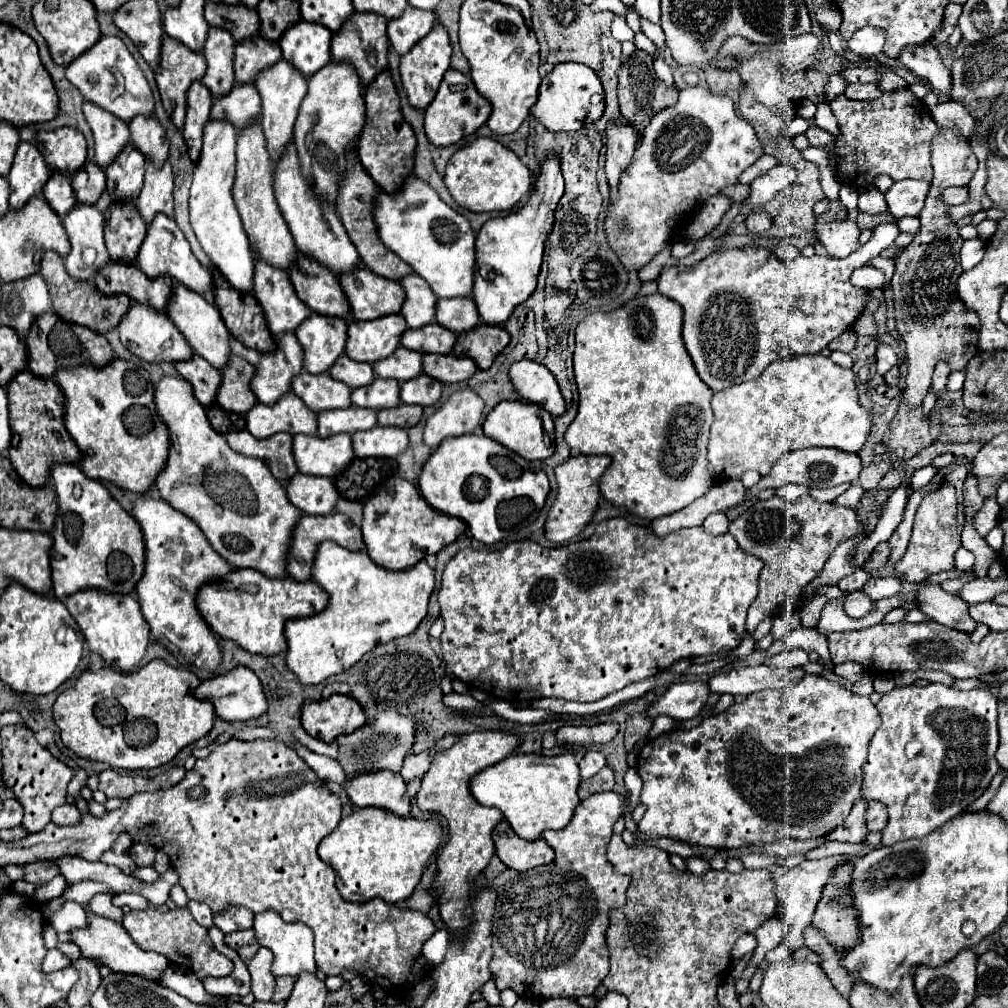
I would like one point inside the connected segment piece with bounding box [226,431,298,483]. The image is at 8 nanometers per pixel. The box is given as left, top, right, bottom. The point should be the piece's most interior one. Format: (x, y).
(276, 452)

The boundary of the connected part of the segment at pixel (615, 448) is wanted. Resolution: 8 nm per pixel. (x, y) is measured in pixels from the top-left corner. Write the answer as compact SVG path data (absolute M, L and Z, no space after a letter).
M658 293L646 295L646 297L636 295L626 305L612 309L608 313L590 313L576 327L574 377L576 377L576 385L578 385L580 403L578 403L578 415L566 429L564 437L566 437L566 443L570 445L570 449L576 453L586 453L586 455L604 453L614 459L614 470L606 470L599 483L599 489L608 501L612 501L618 507L628 509L630 513L634 513L642 519L658 519L658 517L676 513L678 509L690 505L694 499L702 497L708 491L710 479L706 475L706 439L708 439L710 423L714 419L714 413L710 407L712 391L702 383L702 379L698 379L698 373L694 371L694 363L690 363L690 355L686 355L686 347L682 347L682 307L678 307L678 303L666 299L664 295L658 295Z

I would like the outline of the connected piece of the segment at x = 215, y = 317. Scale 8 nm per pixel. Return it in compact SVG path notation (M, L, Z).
M176 285L174 287L174 303L170 303L170 315L174 325L180 329L180 333L186 337L188 345L194 349L196 355L206 359L212 367L224 369L230 361L230 331L226 329L220 311L210 305L202 295L194 295L192 291L186 291L186 287Z

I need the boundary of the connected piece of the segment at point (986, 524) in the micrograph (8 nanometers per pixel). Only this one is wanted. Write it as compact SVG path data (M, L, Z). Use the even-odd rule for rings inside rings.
M990 495L984 509L980 509L978 517L974 517L976 523L976 531L980 533L980 537L984 539L988 535L988 531L992 527L998 525L998 515L1000 515L1000 505L996 503L996 495Z

